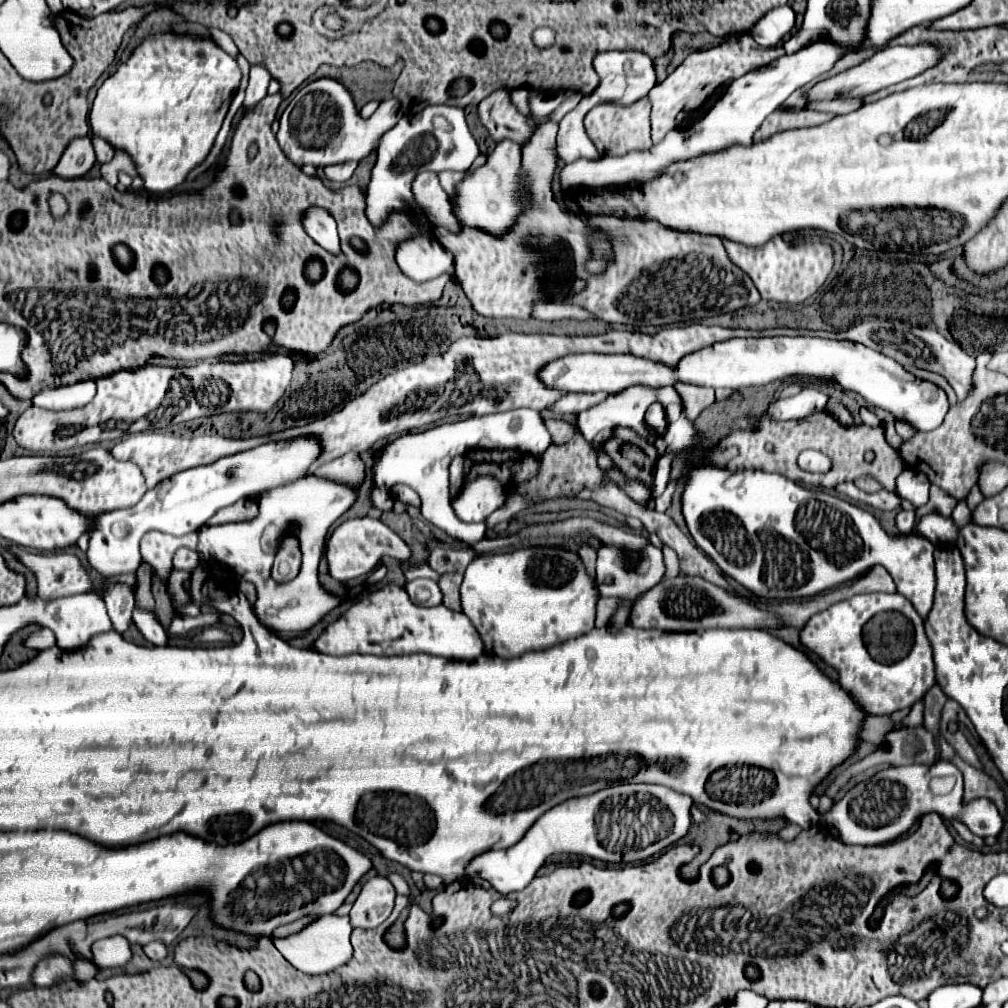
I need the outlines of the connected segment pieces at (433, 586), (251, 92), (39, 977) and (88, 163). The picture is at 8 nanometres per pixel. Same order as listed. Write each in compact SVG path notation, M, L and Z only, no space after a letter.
M414 579L406 585L406 591L418 605L442 603L442 591L440 591L438 583L432 583L430 579Z
M250 65L250 81L246 87L244 107L252 107L266 97L270 79L272 79L272 75L268 73L268 69L264 65Z
M48 957L36 965L32 971L32 983L36 987L52 987L60 981L72 979L72 963L64 957Z
M88 135L78 137L68 145L68 149L64 151L54 173L64 179L76 179L76 177L86 175L90 171L90 167L94 165L94 161L96 161L96 157L94 157L90 137Z

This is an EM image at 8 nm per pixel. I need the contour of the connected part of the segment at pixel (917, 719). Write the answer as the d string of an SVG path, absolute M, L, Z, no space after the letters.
M921 699L912 706L910 713L902 720L904 727L921 726L923 724L923 711L924 703Z

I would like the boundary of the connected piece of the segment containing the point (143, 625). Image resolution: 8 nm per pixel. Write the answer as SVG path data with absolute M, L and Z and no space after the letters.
M138 607L134 609L134 624L152 645L166 645L168 643L164 627L147 610L138 609Z

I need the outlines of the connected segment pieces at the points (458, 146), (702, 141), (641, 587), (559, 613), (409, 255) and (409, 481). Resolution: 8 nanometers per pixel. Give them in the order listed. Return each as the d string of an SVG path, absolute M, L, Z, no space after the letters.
M428 105L412 117L402 117L388 133L384 133L384 139L380 139L378 161L368 183L368 219L372 221L372 225L380 225L386 219L388 211L393 210L404 210L411 217L420 218L424 213L412 199L412 177L422 171L468 171L476 157L478 145L468 131L462 107Z
M818 41L808 45L800 53L784 55L770 65L754 69L752 73L746 73L744 77L732 81L724 95L716 101L716 105L690 129L674 129L650 151L632 151L622 157L602 157L602 161L574 161L570 165L564 165L560 169L560 185L568 191L576 187L594 189L646 182L662 175L662 170L672 163L690 161L708 153L728 149L732 145L752 145L752 135L762 125L762 121L772 111L776 111L796 89L828 71L840 57L842 53L840 49L836 49L836 45L832 45L832 41Z
M648 543L641 552L633 554L622 551L616 545L602 545L598 549L598 561L596 561L596 579L600 579L598 581L600 596L621 599L621 604L616 613L610 618L609 625L616 628L627 625L632 605L638 594L646 592L657 585L664 577L664 573L666 573L666 565L664 565L662 549L658 549L652 543Z
M528 547L510 553L478 555L464 573L460 595L462 611L478 629L484 649L492 655L500 655L502 659L520 657L526 651L542 651L556 643L584 635L594 629L596 621L598 593L594 579L588 575L582 557L562 547Z
M424 233L398 245L396 263L402 273L416 283L424 283L442 273L454 271L452 253Z
M514 409L514 411L482 415L482 417L472 415L468 419L462 419L456 423L444 423L422 433L400 435L394 441L380 447L380 453L378 453L380 457L372 465L372 485L382 491L390 491L398 483L412 487L422 497L422 515L426 517L426 521L446 531L450 537L472 545L484 537L486 525L484 523L464 525L462 521L456 521L450 507L450 493L448 493L450 461L456 455L464 455L474 449L486 449L486 451L514 449L522 455L540 457L550 447L550 443L552 439L540 413L532 409Z

